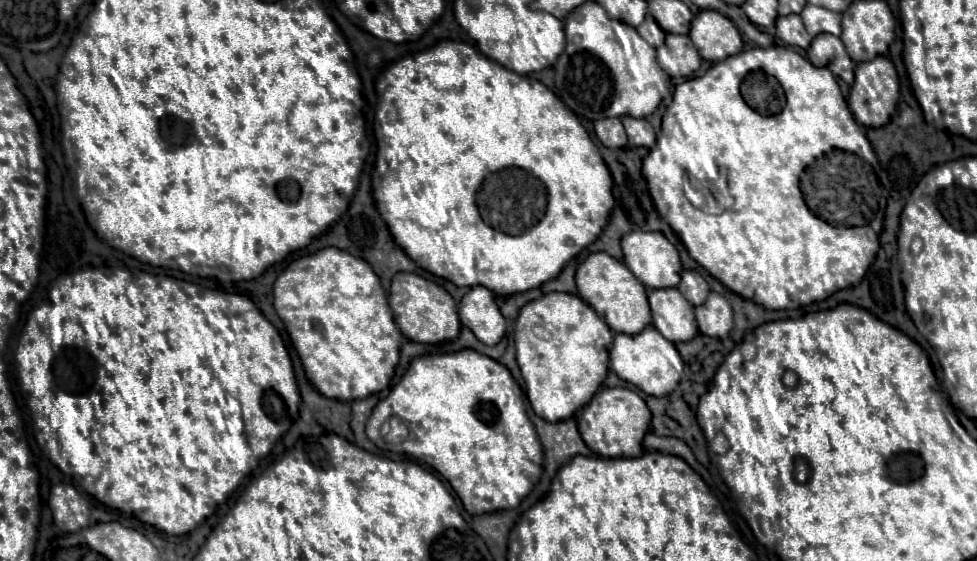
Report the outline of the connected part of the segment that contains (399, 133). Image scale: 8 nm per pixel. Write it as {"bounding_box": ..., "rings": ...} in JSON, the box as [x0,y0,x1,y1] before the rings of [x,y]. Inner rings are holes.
{"bounding_box":[372,40,614,296],"rings":[[[444,40],[430,50],[424,50],[414,56],[406,56],[394,62],[392,66],[388,66],[388,70],[376,82],[376,95],[378,110],[376,110],[374,134],[376,134],[378,156],[376,156],[376,172],[372,176],[374,202],[380,216],[388,224],[396,244],[424,270],[442,276],[454,282],[456,286],[484,286],[492,290],[496,296],[512,296],[518,292],[538,288],[544,282],[556,278],[562,272],[562,268],[576,254],[580,254],[582,248],[586,248],[598,238],[604,224],[608,222],[610,210],[614,206],[612,176],[596,144],[590,140],[586,128],[577,115],[566,108],[564,102],[542,82],[520,76],[500,66],[498,62],[480,54],[480,50],[476,50],[470,44]]]}

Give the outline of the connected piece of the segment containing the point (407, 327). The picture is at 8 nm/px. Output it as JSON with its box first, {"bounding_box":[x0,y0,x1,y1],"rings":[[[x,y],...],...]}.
{"bounding_box":[390,272,460,344],"rings":[[[398,272],[392,278],[390,288],[390,308],[394,312],[394,320],[400,328],[400,332],[410,338],[412,342],[422,344],[440,344],[440,342],[452,342],[458,338],[460,332],[460,318],[458,318],[458,306],[454,298],[436,282],[424,280],[416,274]]]}

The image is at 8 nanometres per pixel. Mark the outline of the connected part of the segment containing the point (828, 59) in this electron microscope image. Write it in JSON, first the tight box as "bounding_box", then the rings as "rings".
{"bounding_box":[808,34,856,84],"rings":[[[818,34],[808,50],[808,58],[818,68],[828,68],[836,78],[844,80],[846,84],[854,82],[854,68],[856,64],[848,58],[844,44],[838,36],[832,34]]]}

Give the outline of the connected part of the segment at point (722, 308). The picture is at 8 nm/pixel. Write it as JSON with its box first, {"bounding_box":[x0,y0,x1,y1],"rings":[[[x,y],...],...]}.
{"bounding_box":[696,292,732,338],"rings":[[[710,292],[708,300],[696,308],[696,320],[702,334],[712,338],[726,338],[732,330],[732,306],[716,292]]]}

